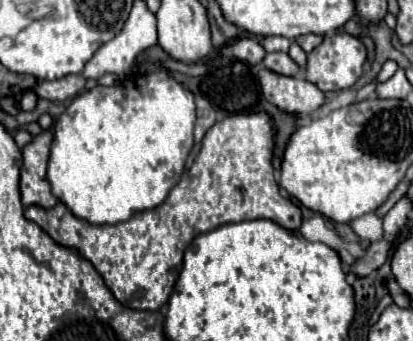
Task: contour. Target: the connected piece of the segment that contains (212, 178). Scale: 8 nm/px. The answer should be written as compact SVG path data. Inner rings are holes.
M266 111L228 115L206 131L200 153L194 163L188 165L182 179L162 205L154 207L154 211L140 211L132 219L116 225L92 225L70 215L68 207L58 203L52 195L46 179L52 131L42 131L22 149L24 165L20 173L20 191L22 203L28 207L26 217L38 223L56 243L78 249L80 255L104 277L106 285L124 307L156 311L164 307L172 295L188 241L198 233L246 219L272 219L290 231L300 229L300 207L280 195L280 187L274 179L274 137L276 127Z

